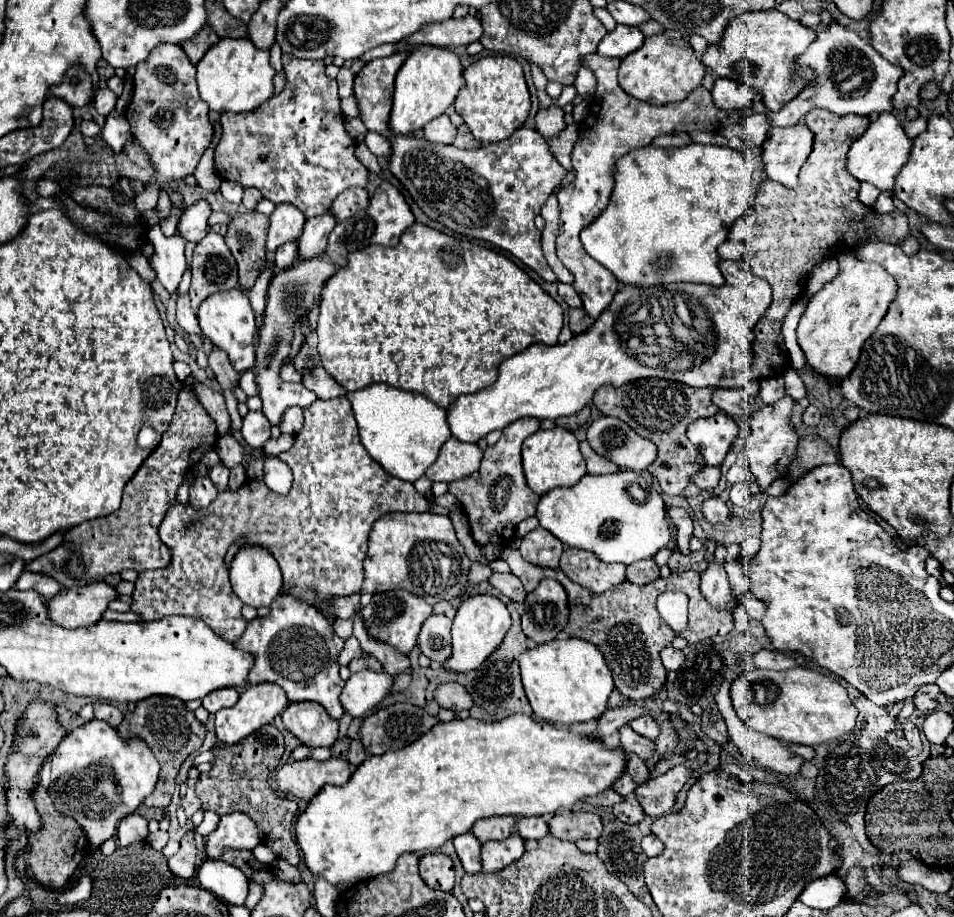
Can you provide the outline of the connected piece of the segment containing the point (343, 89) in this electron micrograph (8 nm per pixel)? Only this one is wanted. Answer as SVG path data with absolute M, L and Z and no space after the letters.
M340 68L340 74L336 78L338 86L340 86L340 98L348 98L352 96L352 86L354 86L354 72L350 68Z

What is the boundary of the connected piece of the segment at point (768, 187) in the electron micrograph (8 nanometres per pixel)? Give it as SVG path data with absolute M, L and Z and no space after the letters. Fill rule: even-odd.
M810 110L806 114L806 126L812 130L814 134L814 148L812 154L808 156L806 164L802 166L802 176L800 176L800 186L798 188L774 188L772 180L762 182L760 192L762 192L762 208L756 208L756 228L754 228L754 242L746 248L744 252L744 260L746 264L756 272L756 276L766 278L768 284L772 286L772 304L768 306L768 312L762 316L762 320L758 320L754 332L756 332L756 342L754 342L754 358L750 364L750 372L752 378L764 380L770 376L782 376L784 370L788 368L788 352L784 348L782 342L782 322L784 316L790 308L792 302L796 302L796 298L804 292L806 288L806 276L810 274L810 270L826 260L826 258L838 258L850 250L856 248L856 238L864 236L868 228L874 228L874 234L884 240L884 242L892 242L892 244L900 244L906 236L908 236L908 220L904 212L898 212L896 216L878 216L872 212L872 208L864 206L862 202L858 202L858 190L860 190L860 182L854 180L854 176L850 176L846 172L846 154L850 150L850 142L854 142L858 136L862 136L862 132L866 132L870 120L866 116L855 114L839 116L826 110Z

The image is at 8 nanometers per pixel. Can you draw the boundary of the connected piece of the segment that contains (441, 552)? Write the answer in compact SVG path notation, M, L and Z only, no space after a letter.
M386 514L374 522L368 538L368 556L364 560L362 592L386 592L404 588L428 604L454 600L468 584L470 560L454 534L448 516L422 514Z

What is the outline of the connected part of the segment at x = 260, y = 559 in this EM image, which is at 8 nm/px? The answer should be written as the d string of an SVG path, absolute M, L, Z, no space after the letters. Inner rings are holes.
M246 546L232 560L232 588L238 598L254 608L270 606L280 594L280 568L268 550Z

